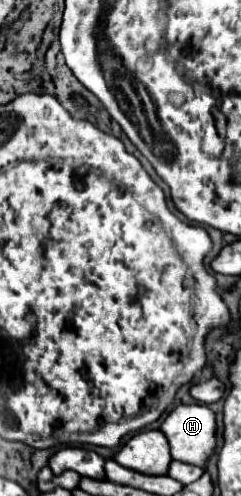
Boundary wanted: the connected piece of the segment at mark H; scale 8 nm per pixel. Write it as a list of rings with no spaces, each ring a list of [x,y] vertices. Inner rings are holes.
[[[178,405],[160,425],[160,431],[170,441],[172,457],[198,467],[206,467],[206,461],[216,451],[216,429],[216,413],[206,405]]]

